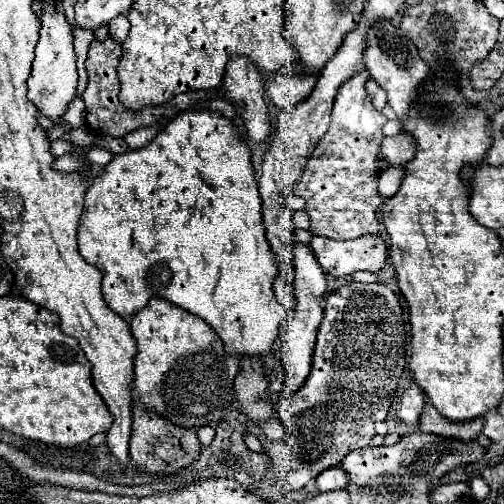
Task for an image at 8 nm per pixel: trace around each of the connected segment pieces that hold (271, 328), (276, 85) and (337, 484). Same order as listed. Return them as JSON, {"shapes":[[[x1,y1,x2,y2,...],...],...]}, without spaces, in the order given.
{"shapes":[[[186,110,178,116,174,116,166,128,162,128,146,146,136,148,136,150,128,150,124,154,116,154,110,164,104,166,104,170,92,180,92,184,88,186,88,194,84,194,84,210,82,210,82,218,78,224,78,246,80,246,80,254,84,256,86,262,94,264,102,274,102,296,106,300,106,304,120,314,122,318,130,320,138,310,142,310,148,300,152,296,164,298,196,316,200,316,202,320,206,320,216,334,222,338,224,348,228,354,266,354,272,346,272,342,278,336,278,328,280,322,286,318,286,308,274,298,274,290,272,290,272,282,274,276,278,274,278,266,276,266,276,256,270,250,270,244,266,240,266,230,262,224,262,200,258,196,258,184,254,178,254,166,252,166,252,152,250,146,240,138,238,128,232,124,232,120,228,120,222,112,212,112,212,110]],[[276,74,266,82,264,92,278,110,294,110,304,98,308,98,316,80,318,74,308,74,306,78]],[[332,466,324,470,324,474,318,474,316,486,320,492,330,492,336,488,344,488,348,484,348,474,342,466]]]}

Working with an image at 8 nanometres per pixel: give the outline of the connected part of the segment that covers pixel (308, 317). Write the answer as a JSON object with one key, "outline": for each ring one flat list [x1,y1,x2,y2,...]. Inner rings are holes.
{"outline":[[294,244,294,264,296,264,296,308,294,314,286,322,284,334,284,356,282,356,282,370,284,370,284,382,282,382,282,396,294,394,304,386,310,370,312,370,312,354,316,344,316,332,322,322,322,302,326,294,326,274,316,262,312,250,304,244]]}

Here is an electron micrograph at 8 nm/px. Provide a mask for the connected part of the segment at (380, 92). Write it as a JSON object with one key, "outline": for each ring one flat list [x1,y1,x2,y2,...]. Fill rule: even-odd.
{"outline":[[368,80,366,90,368,90,370,98,372,98,374,108,376,108,376,110,382,110,382,108,386,106,386,94,384,94,384,88,380,88,380,86,378,86,374,80]]}

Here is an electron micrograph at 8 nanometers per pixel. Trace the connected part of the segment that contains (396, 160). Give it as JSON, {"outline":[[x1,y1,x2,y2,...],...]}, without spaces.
{"outline":[[400,132,392,138,384,138,380,146,380,154,384,154,384,162,380,162,380,172,384,172,390,166,410,162,410,158,414,158,414,152,416,152,416,144,408,132]]}

